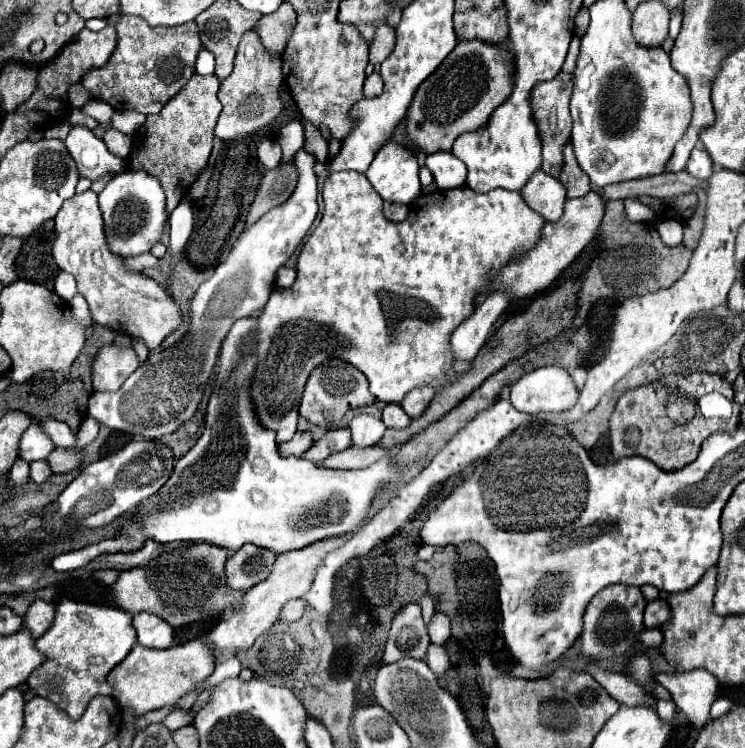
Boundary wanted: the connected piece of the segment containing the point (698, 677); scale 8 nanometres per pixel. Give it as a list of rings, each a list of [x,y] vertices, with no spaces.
[[[693,669],[675,675],[661,673],[657,675],[657,681],[671,693],[685,721],[691,723],[693,729],[701,729],[709,721],[709,709],[721,689],[715,675],[705,669]]]

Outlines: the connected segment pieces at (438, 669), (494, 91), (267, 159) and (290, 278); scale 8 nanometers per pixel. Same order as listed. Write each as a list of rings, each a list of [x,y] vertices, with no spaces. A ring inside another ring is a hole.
[[[431,643],[427,649],[427,655],[425,655],[425,663],[433,669],[435,675],[443,675],[449,667],[449,657],[447,657],[445,647]]]
[[[461,41],[453,53],[419,85],[405,115],[407,137],[427,155],[451,151],[453,141],[467,131],[483,127],[489,115],[509,97],[513,89],[513,55],[489,43]]]
[[[263,139],[261,145],[259,145],[259,149],[257,149],[257,157],[265,165],[265,169],[277,167],[279,161],[281,161],[281,145],[277,141]]]
[[[281,267],[281,269],[279,269],[279,273],[277,273],[277,285],[287,289],[287,287],[291,287],[291,285],[295,283],[295,277],[297,277],[295,269],[289,269],[289,267]]]

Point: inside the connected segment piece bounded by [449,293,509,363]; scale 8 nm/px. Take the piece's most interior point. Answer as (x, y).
(472, 334)

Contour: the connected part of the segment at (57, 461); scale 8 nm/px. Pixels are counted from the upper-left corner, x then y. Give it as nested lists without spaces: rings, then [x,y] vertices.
[[[53,449],[53,453],[49,455],[47,461],[49,461],[53,473],[67,473],[81,465],[83,453],[75,453],[73,449]]]

